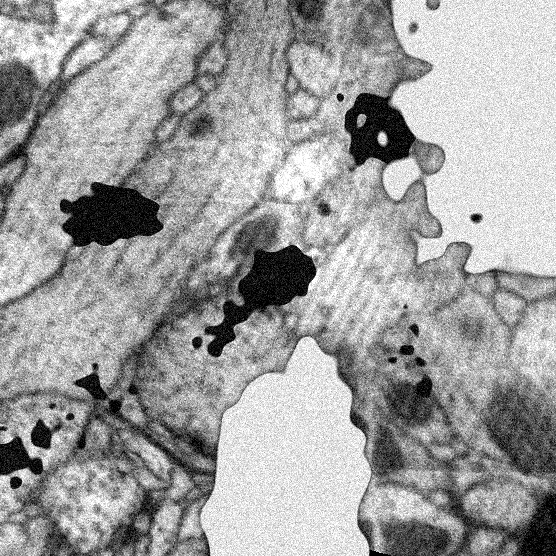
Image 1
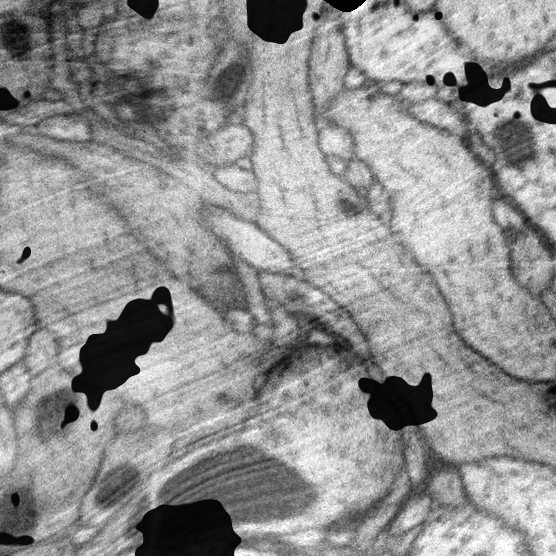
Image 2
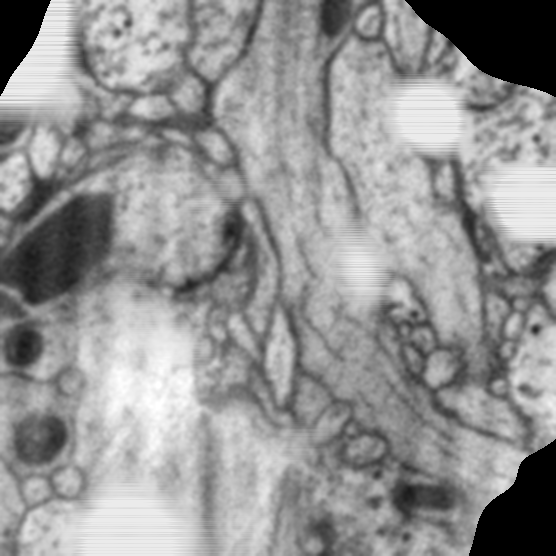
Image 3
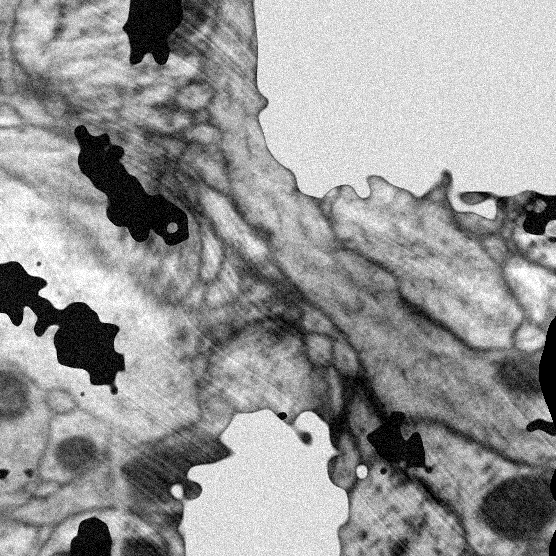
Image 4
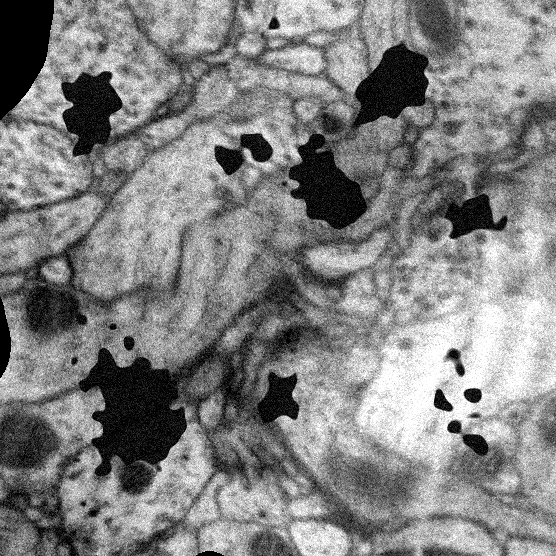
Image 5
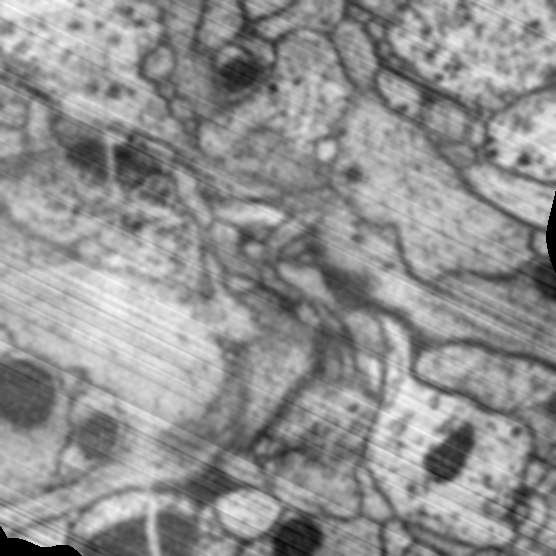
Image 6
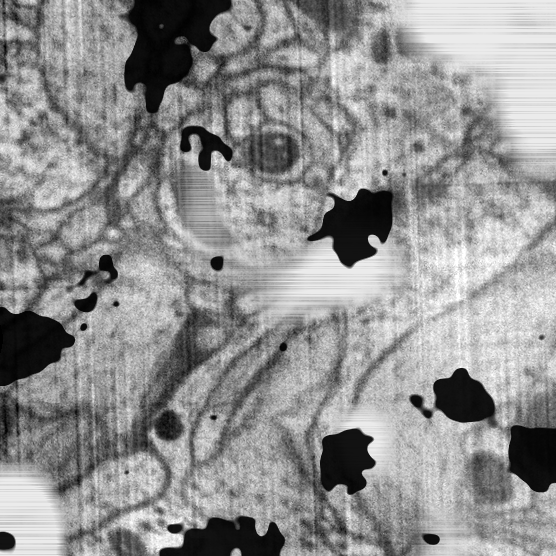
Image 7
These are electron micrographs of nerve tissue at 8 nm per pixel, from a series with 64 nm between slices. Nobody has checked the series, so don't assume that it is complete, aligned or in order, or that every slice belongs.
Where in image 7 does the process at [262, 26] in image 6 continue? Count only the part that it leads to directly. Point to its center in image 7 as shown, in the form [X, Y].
[170, 101]

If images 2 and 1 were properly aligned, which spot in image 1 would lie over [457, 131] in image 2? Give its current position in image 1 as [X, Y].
[74, 72]

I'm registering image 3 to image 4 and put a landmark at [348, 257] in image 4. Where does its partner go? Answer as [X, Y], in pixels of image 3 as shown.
[339, 219]

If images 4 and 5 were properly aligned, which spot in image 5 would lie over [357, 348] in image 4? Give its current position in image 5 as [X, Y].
[214, 343]

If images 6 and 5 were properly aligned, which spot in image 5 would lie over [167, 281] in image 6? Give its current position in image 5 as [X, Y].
[426, 325]

